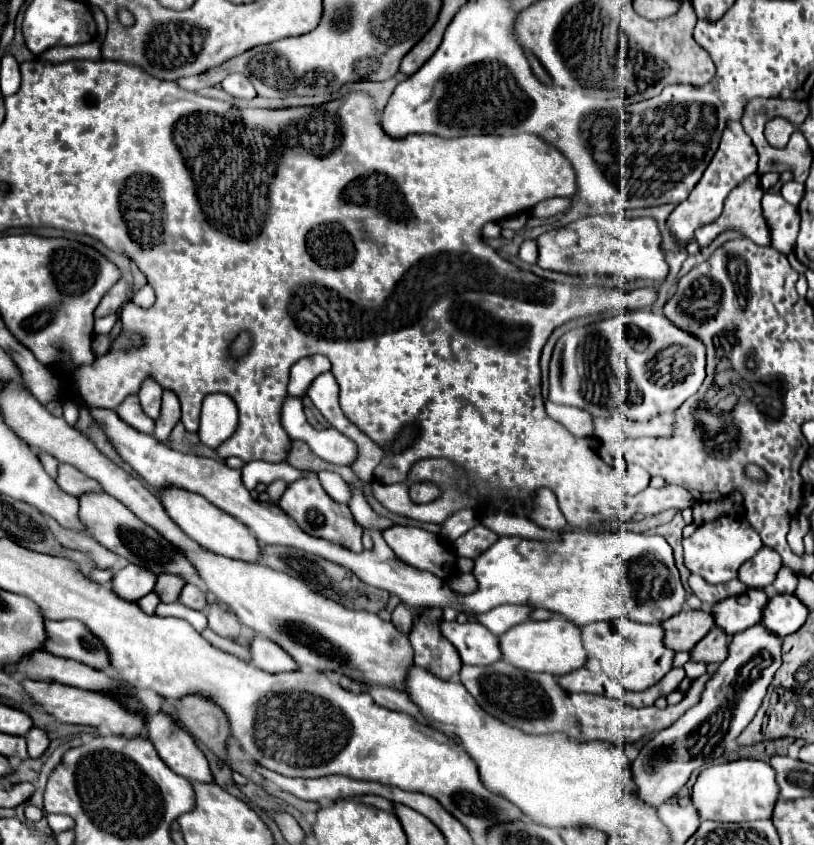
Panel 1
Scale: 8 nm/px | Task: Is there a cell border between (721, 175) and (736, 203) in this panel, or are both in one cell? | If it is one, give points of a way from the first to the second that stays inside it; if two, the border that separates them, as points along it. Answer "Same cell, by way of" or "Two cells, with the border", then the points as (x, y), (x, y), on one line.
Two cells, with the border (693, 240), (697, 228), (714, 222), (721, 215), (724, 201), (730, 195), (731, 190), (742, 184), (743, 180), (757, 173)

